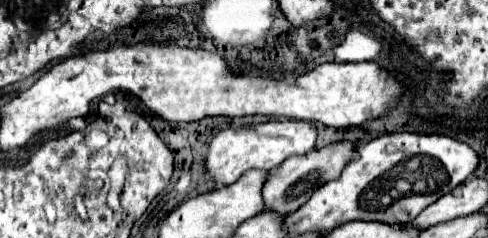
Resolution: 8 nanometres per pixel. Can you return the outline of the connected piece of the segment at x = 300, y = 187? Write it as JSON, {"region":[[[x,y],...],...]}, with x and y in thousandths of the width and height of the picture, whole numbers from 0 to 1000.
{"region":[[[697,588],[684,605],[672,605],[664,622],[643,622],[623,655],[598,655],[590,672],[582,672],[570,706],[557,714],[553,748],[545,756],[537,815],[541,815],[541,849],[549,882],[566,882],[574,899],[598,899],[607,891],[619,857],[627,857],[639,815],[672,756],[693,748],[697,723],[705,714],[705,697],[713,681],[721,681],[721,664],[730,664],[730,605],[717,588]]]}

